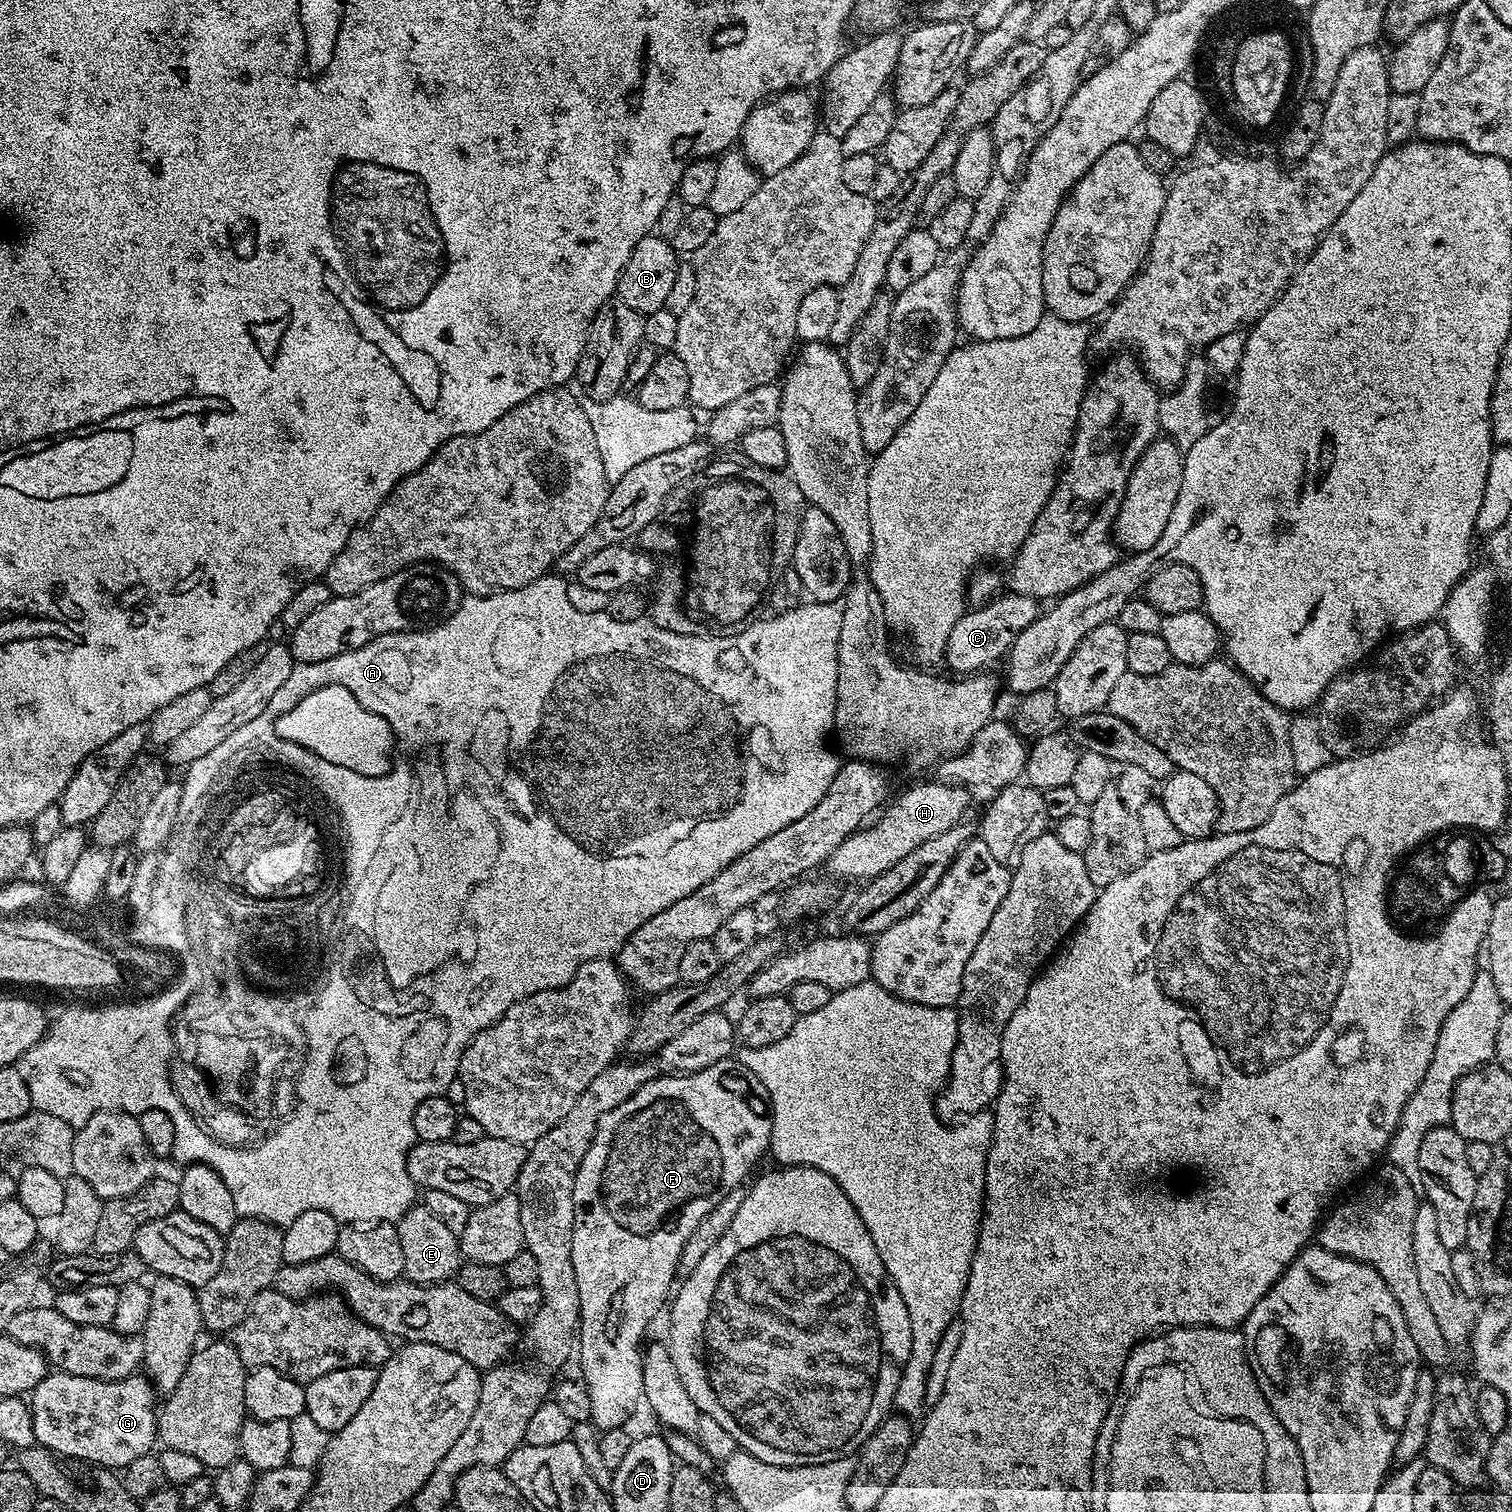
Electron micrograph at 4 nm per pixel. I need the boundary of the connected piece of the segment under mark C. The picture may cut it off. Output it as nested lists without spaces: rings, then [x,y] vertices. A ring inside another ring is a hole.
[[[1008,592],[997,595],[987,604],[966,610],[954,622],[954,630],[950,630],[950,638],[946,638],[946,650],[943,663],[949,664],[956,674],[980,674],[991,666],[995,660],[1003,661],[1007,657],[1012,643],[1041,615],[1041,605],[1026,594]]]

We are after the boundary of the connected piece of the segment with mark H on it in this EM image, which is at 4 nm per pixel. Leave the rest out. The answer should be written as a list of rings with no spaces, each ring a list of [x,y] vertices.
[[[935,783],[916,784],[913,788],[906,789],[898,800],[893,799],[875,817],[876,824],[869,823],[861,827],[859,832],[853,832],[850,838],[846,838],[846,842],[842,842],[838,850],[834,850],[832,857],[826,861],[826,868],[836,876],[849,876],[852,880],[867,882],[890,870],[894,862],[902,862],[902,858],[906,858],[910,850],[918,850],[922,842],[930,842],[930,838],[961,823],[965,819],[964,811],[967,810],[973,793],[962,784]]]

